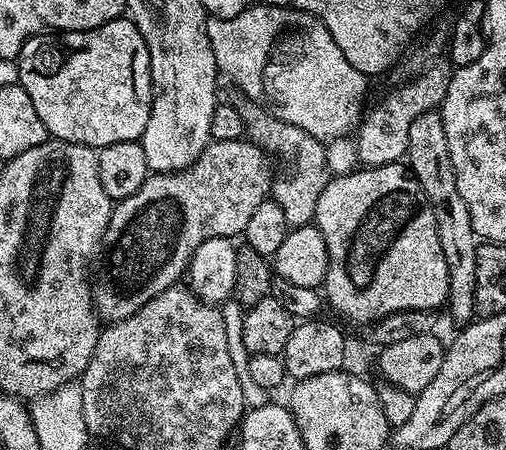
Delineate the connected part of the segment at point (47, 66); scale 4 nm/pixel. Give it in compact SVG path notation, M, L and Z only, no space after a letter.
M118 18L86 32L32 36L22 46L16 62L21 88L27 90L27 98L31 98L52 139L75 142L94 150L115 142L140 141L147 118L153 113L153 83L147 42L143 42L143 34L139 34L132 20Z

